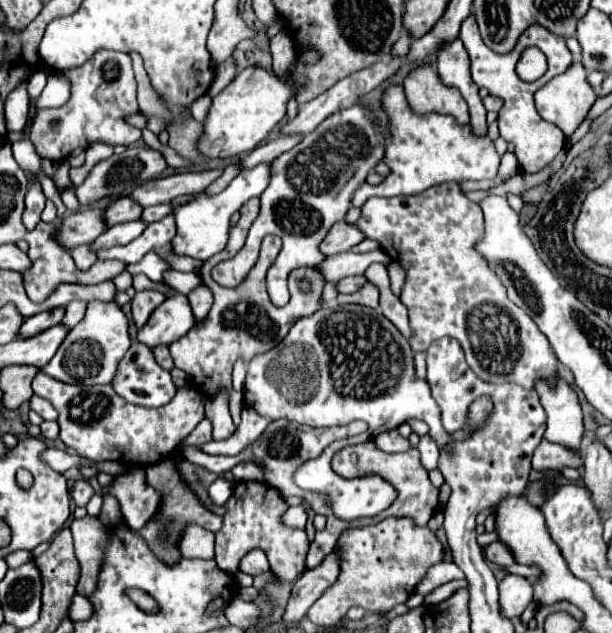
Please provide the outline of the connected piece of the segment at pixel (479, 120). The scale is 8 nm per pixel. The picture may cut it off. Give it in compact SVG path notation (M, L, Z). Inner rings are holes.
M455 39L451 45L445 45L443 49L439 49L437 51L437 65L439 65L439 75L441 75L443 85L459 89L459 93L467 101L469 113L471 113L469 125L473 129L473 135L479 135L479 137L487 135L487 123L485 123L487 111L481 103L479 87L471 79L469 57L467 57L463 43L459 39Z

